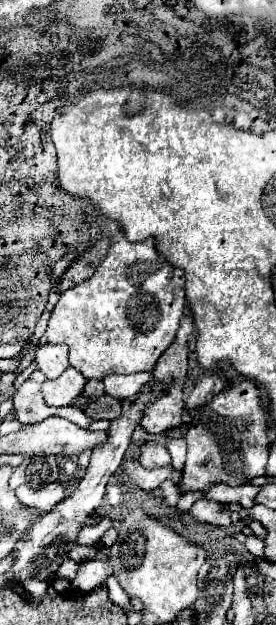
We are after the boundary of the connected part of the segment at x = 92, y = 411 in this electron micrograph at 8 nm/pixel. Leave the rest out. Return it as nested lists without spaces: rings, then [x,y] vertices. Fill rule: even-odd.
[[[104,394],[104,396],[100,396],[96,402],[90,402],[88,406],[84,406],[84,398],[82,396],[78,396],[76,400],[74,400],[74,404],[78,406],[78,408],[82,408],[90,418],[94,418],[94,420],[102,420],[102,418],[106,418],[106,420],[112,420],[112,418],[118,418],[122,412],[120,412],[120,402],[116,400],[116,398],[112,398],[112,396],[108,396],[108,394]]]

